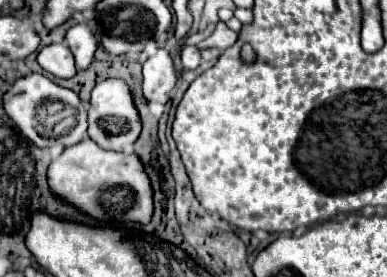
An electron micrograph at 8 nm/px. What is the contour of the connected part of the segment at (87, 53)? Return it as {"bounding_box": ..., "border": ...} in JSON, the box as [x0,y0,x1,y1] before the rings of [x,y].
{"bounding_box":[65,24,97,68],"border":[[[75,24],[65,34],[65,46],[73,52],[77,68],[87,68],[93,62],[97,38],[87,24]]]}

